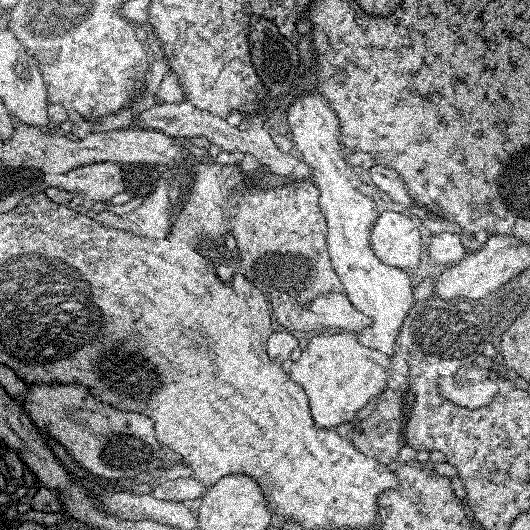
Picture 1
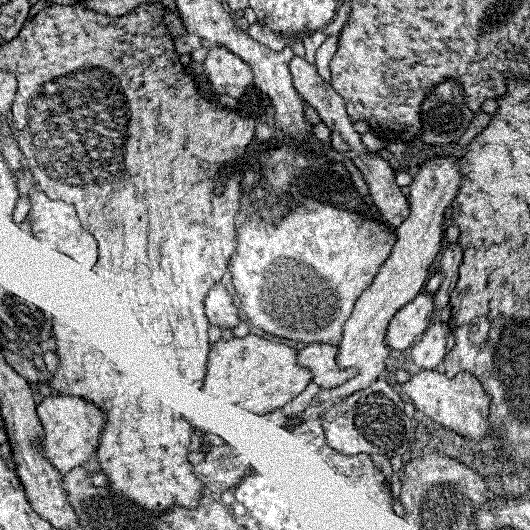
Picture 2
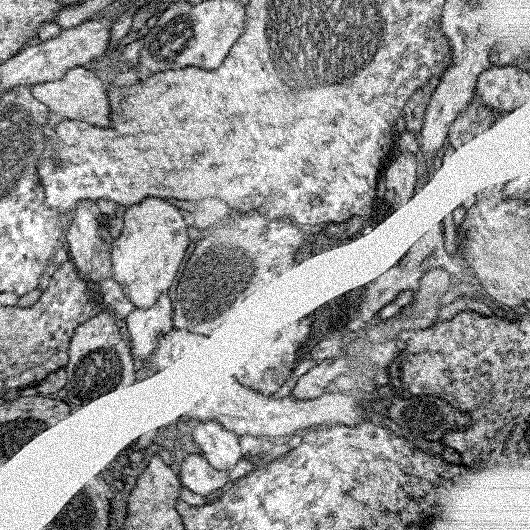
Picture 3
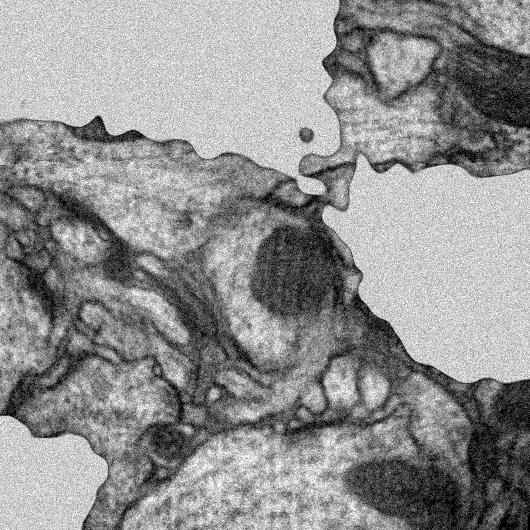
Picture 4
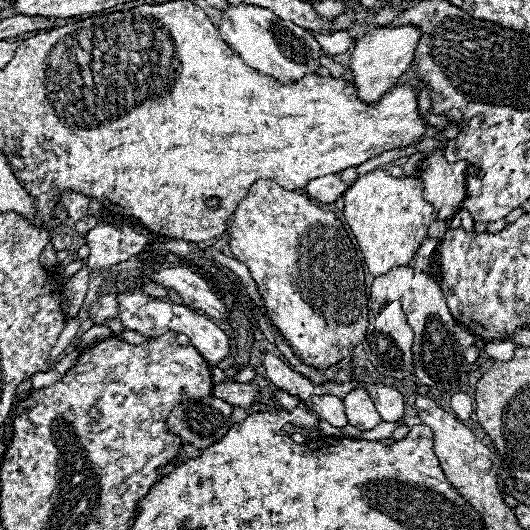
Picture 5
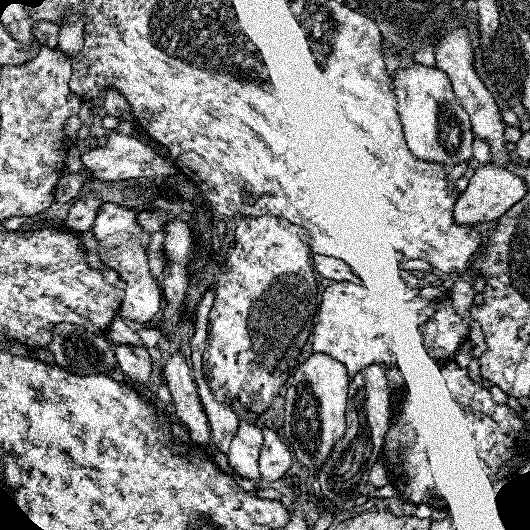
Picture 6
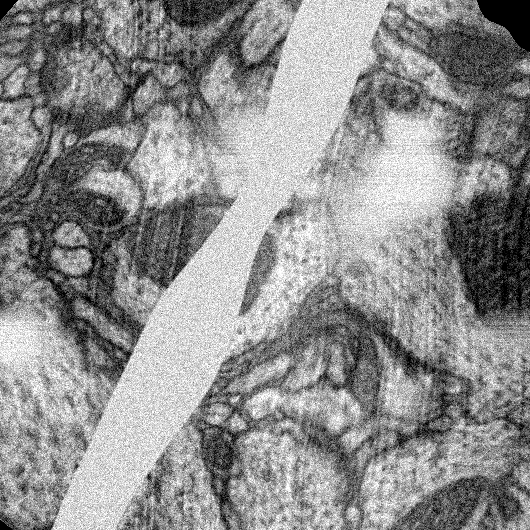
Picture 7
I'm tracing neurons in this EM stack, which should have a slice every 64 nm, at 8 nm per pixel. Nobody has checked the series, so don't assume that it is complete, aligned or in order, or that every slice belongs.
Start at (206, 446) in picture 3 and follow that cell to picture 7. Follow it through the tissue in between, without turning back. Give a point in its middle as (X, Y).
(75, 263)

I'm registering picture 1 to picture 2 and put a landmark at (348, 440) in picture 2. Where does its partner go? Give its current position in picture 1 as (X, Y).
(472, 393)

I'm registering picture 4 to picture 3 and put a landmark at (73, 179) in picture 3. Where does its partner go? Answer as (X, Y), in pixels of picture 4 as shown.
(459, 134)

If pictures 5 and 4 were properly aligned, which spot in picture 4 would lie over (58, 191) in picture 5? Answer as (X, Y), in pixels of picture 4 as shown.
(13, 189)

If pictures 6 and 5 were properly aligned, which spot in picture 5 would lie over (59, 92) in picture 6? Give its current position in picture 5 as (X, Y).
(22, 241)

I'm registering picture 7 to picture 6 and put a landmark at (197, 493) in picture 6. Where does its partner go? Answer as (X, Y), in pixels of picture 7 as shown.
(32, 307)

